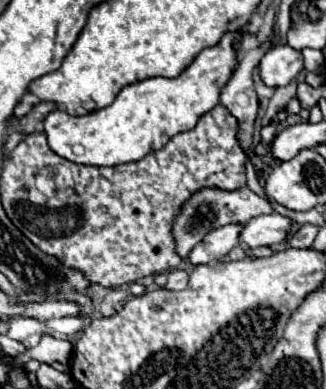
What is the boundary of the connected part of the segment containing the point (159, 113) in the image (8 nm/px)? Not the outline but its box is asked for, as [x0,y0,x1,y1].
[44,30,254,166]

